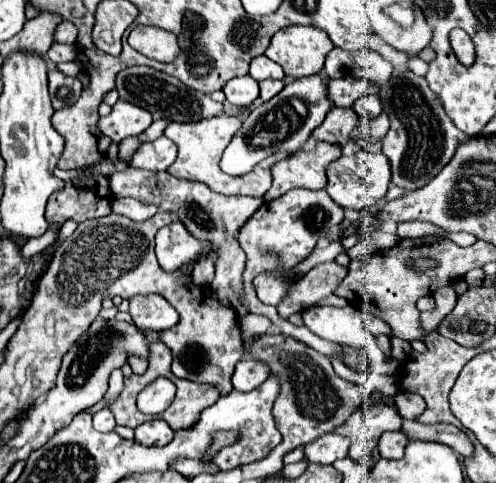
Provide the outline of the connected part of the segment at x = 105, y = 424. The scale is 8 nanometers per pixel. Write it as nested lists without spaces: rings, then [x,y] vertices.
[[[100,409],[94,413],[94,429],[96,431],[102,431],[102,433],[110,433],[114,431],[116,423],[114,423],[114,417],[112,417],[112,411],[110,409]]]

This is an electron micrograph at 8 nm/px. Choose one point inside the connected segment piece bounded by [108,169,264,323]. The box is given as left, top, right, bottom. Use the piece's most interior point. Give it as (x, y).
(212, 217)

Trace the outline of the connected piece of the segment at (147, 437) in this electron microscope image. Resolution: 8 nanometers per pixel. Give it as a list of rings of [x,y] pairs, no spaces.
[[[162,419],[146,421],[136,427],[136,441],[142,445],[166,445],[174,437],[174,431]]]

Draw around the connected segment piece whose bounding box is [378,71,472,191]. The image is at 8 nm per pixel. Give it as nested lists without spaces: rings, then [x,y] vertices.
[[[412,71],[394,73],[390,81],[380,87],[378,95],[382,99],[384,113],[390,117],[390,131],[382,139],[382,153],[390,159],[392,183],[406,191],[428,185],[428,181],[432,181],[432,177],[436,177],[436,173],[448,165],[458,145],[472,139],[470,135],[460,133],[460,129],[448,121],[440,99],[430,91],[426,79]]]

